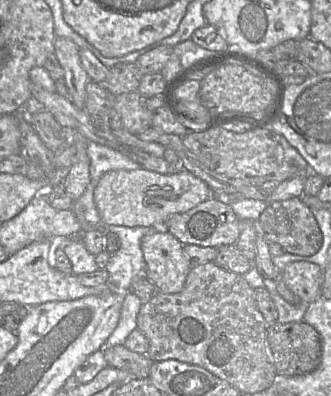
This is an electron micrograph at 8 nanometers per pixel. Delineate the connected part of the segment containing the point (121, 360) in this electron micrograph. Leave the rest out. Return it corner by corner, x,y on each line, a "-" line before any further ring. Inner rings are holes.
124,345
103,348
109,367
128,371
134,378
149,377
153,361
145,354
130,351

